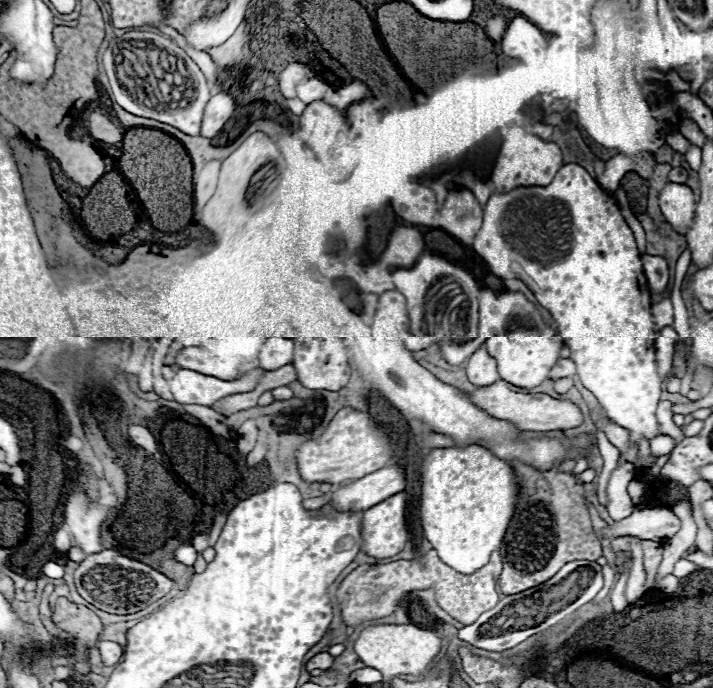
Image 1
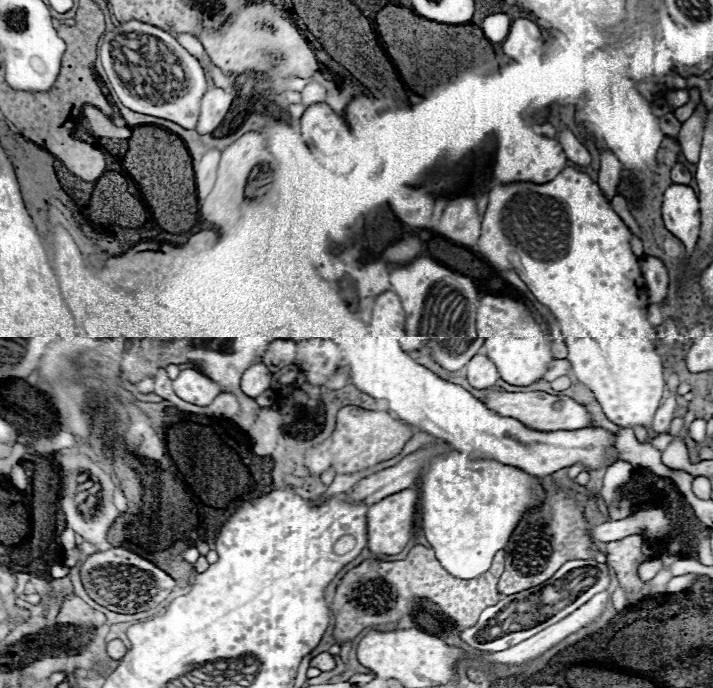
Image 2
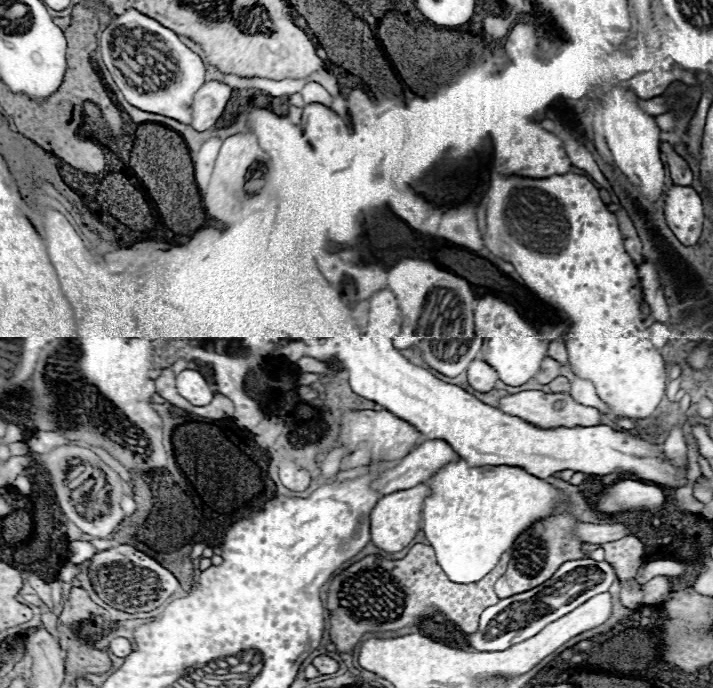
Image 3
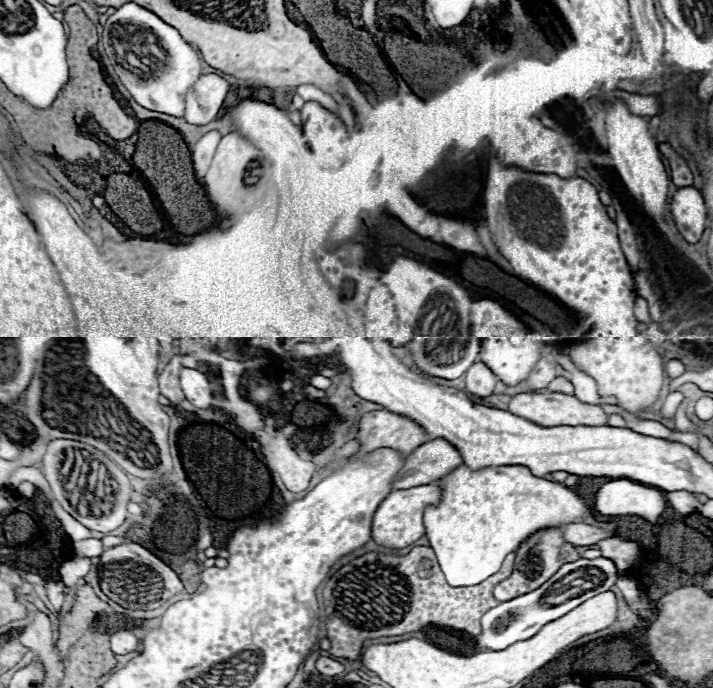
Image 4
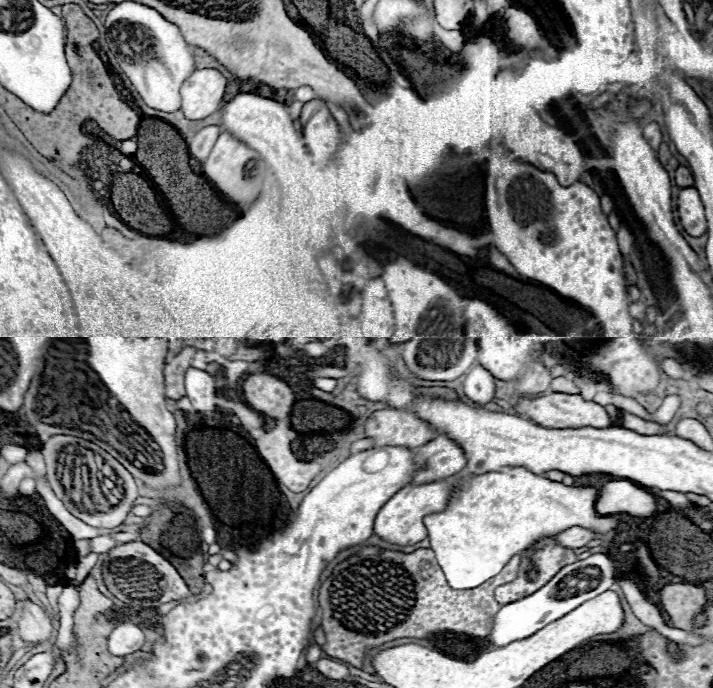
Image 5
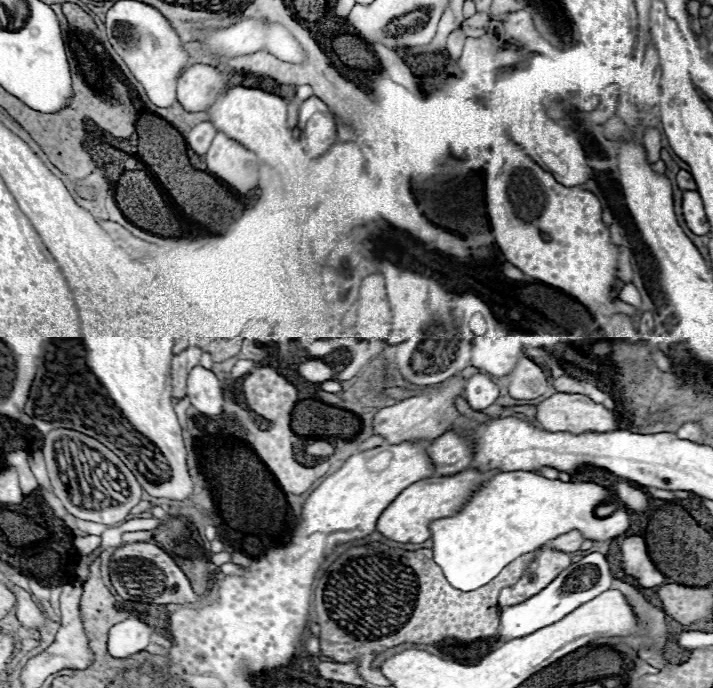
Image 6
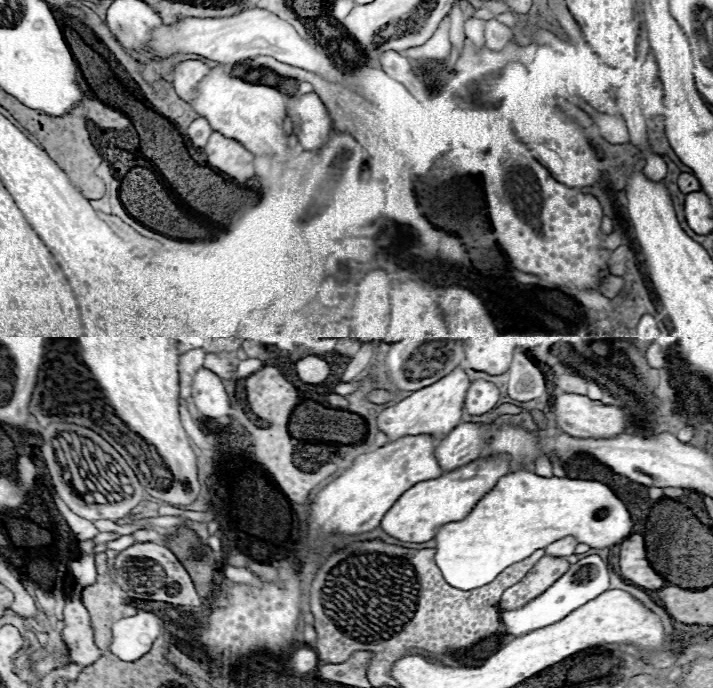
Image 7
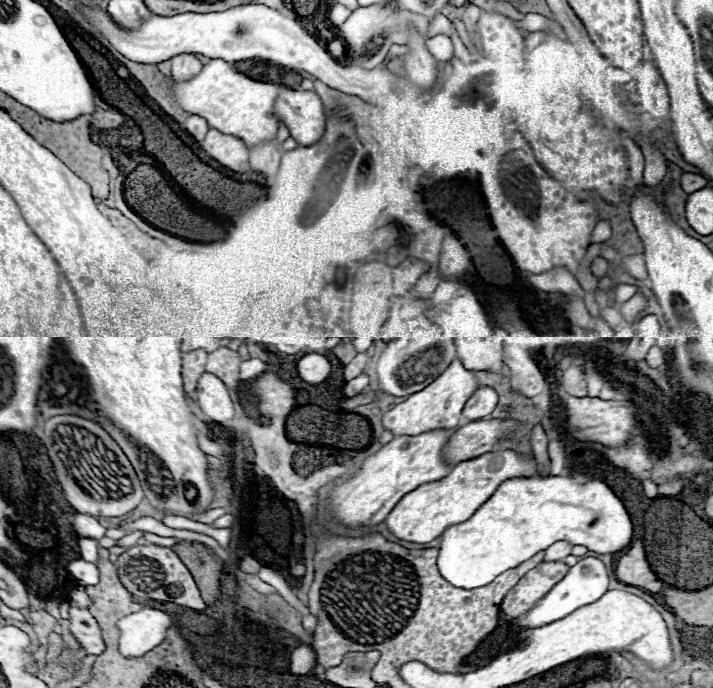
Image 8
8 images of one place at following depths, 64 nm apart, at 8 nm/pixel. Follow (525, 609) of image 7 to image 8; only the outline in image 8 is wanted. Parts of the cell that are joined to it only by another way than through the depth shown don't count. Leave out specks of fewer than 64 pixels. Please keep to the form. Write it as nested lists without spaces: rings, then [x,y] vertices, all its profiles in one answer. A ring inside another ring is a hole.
[[[584,558],[578,564],[574,564],[570,568],[570,572],[528,614],[514,618],[512,624],[518,626],[518,628],[546,626],[548,622],[556,622],[556,620],[564,618],[564,616],[572,614],[572,610],[578,610],[580,606],[586,606],[588,602],[596,602],[596,598],[600,598],[606,590],[608,590],[608,572],[606,572],[606,566],[598,558]]]

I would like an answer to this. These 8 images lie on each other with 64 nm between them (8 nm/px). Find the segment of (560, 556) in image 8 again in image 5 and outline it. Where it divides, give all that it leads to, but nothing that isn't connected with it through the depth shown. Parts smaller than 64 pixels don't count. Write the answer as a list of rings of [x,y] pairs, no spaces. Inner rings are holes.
[[[574,526],[574,528],[568,528],[568,530],[560,532],[556,536],[556,542],[560,542],[560,546],[564,546],[564,548],[572,548],[574,550],[574,548],[586,546],[590,540],[596,540],[596,538],[600,538],[600,536],[590,532],[590,530],[586,530],[586,528]]]

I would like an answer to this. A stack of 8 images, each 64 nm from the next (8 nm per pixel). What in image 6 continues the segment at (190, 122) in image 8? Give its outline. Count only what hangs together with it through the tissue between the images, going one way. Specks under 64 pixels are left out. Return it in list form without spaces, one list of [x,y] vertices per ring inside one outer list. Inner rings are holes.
[[[200,122],[200,124],[196,124],[196,126],[190,130],[186,142],[190,144],[190,148],[192,148],[196,154],[206,154],[208,146],[210,146],[210,142],[212,142],[212,138],[214,138],[214,134],[216,134],[216,128],[214,128],[210,122]]]

